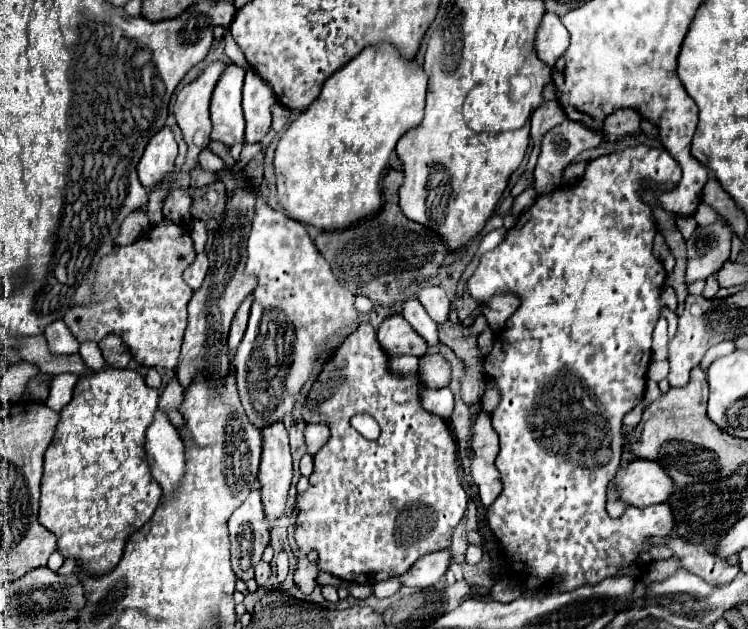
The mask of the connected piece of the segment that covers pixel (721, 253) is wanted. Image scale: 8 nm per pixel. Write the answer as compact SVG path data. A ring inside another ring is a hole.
M720 220L698 226L694 234L686 240L688 248L688 270L686 282L706 280L714 274L724 262L730 258L730 244L732 244L732 228Z

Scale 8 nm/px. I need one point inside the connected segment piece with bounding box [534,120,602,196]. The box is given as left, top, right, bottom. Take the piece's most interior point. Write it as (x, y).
(560, 146)

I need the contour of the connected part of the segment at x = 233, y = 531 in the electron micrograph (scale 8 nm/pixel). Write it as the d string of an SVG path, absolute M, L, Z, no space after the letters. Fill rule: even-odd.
M252 490L248 498L232 512L228 530L232 542L232 570L236 578L248 582L254 578L254 568L270 542L270 532L264 520L264 506L260 502L258 490Z

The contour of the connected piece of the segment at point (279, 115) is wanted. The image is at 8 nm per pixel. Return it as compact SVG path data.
M276 102L276 104L272 106L272 128L274 128L276 132L280 132L280 130L284 128L284 124L288 122L288 116L290 116L290 110L284 108L280 102Z

